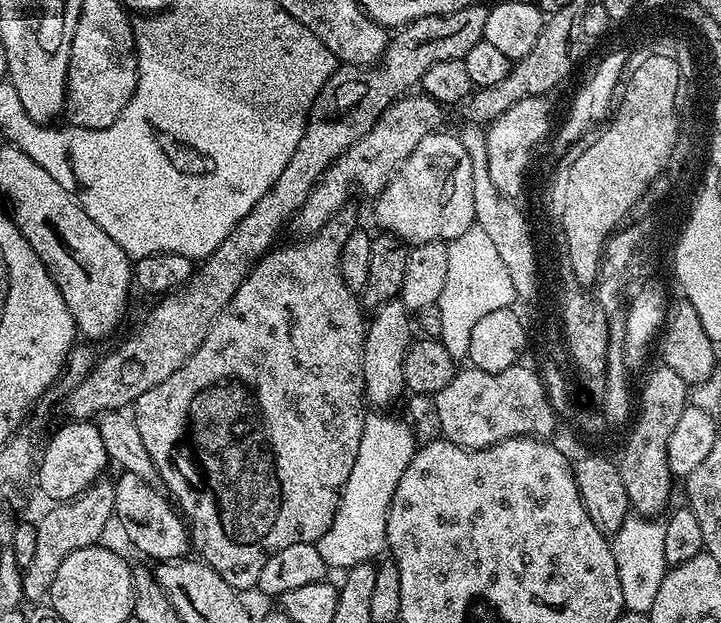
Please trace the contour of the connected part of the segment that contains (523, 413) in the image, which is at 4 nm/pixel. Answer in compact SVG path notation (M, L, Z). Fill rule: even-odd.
M520 362L506 370L498 370L498 374L490 374L486 370L471 366L461 367L454 374L454 378L450 378L450 382L446 382L446 386L442 386L442 390L434 394L434 403L440 436L463 448L489 448L515 436L548 438L558 423L558 417L548 400L544 381L541 380L541 373L523 368L523 363Z

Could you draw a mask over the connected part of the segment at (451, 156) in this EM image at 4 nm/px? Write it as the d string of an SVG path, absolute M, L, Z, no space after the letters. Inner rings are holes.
M437 130L426 134L426 138L422 138L418 146L414 146L412 153L393 172L386 187L374 200L376 220L381 224L379 227L412 246L435 240L451 242L454 238L466 234L466 230L470 230L476 223L470 154L466 154L466 146L462 146L459 135L452 133L451 136L444 131Z

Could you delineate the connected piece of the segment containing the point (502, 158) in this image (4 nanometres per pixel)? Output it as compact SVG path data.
M544 96L522 98L522 102L514 102L506 114L487 125L484 137L486 138L486 154L488 155L488 169L490 182L498 186L503 196L516 198L524 188L524 175L528 172L528 163L532 160L532 147L549 139L548 132L548 104Z

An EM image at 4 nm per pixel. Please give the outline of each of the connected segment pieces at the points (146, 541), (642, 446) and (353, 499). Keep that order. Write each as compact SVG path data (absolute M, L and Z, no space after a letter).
M123 471L120 478L114 482L115 506L114 515L122 522L127 531L135 551L152 558L157 563L168 563L174 560L185 559L191 551L191 536L188 533L187 523L173 503L157 488L150 486L133 472Z
M663 363L645 378L640 392L638 388L634 419L627 429L628 441L624 444L624 453L618 456L618 463L631 511L641 517L659 517L659 512L669 507L668 495L672 492L674 477L666 463L666 449L670 434L674 434L674 426L678 426L678 418L682 418L689 404L689 384Z
M372 410L364 417L362 442L358 442L358 458L354 458L354 470L346 478L346 486L340 492L340 505L334 514L334 522L326 534L316 544L318 554L322 554L329 569L347 570L375 561L376 555L385 551L388 535L386 522L394 490L398 490L398 478L410 466L418 441L413 429L403 419L383 416L383 411Z

